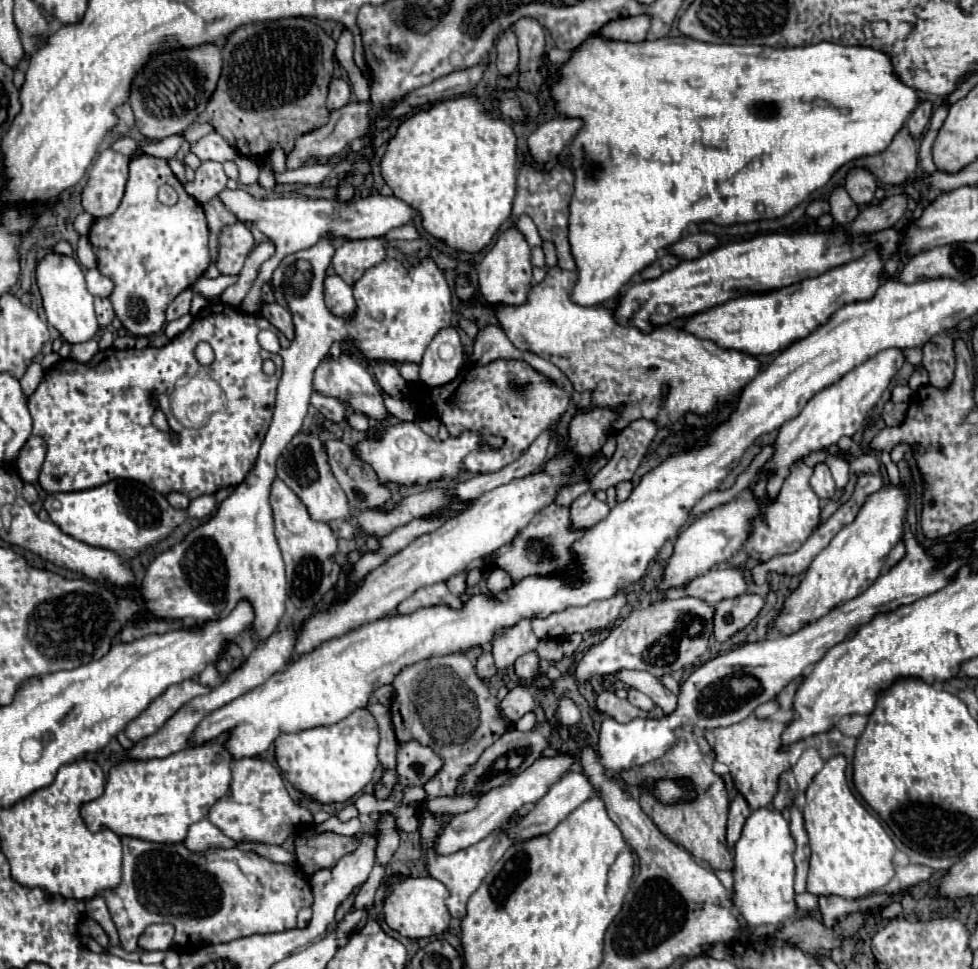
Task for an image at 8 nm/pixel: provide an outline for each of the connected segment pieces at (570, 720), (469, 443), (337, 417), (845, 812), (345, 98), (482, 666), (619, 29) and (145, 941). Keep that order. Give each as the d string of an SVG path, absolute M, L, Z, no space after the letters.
M561 699L557 711L559 711L559 721L563 725L575 725L581 719L581 713L571 699Z
M413 421L413 423L397 423L389 427L381 439L367 437L363 443L355 447L355 453L377 471L381 483L421 485L421 483L437 481L437 479L455 479L457 475L461 475L463 457L471 453L473 449L477 449L479 441L487 441L491 447L499 447L503 443L503 439L499 437L491 437L491 435L483 437L481 433L469 433L469 431L461 433L459 437L449 437L447 441L439 441L425 435L419 423Z
M313 391L311 395L311 405L321 411L329 421L333 423L341 423L347 419L347 409L345 409L345 403L337 397L327 397L327 395L321 395L317 391Z
M835 755L813 777L805 793L805 829L811 845L811 865L807 891L813 895L839 895L843 899L859 899L885 887L893 877L891 857L895 843L883 825L855 799L845 777L847 759Z
M333 79L329 85L329 97L327 97L327 107L329 111L335 111L343 107L345 103L351 101L351 87L343 79Z
M483 651L483 653L479 655L479 659L477 659L475 669L477 669L477 675L479 675L483 681L491 679L491 677L497 673L497 667L495 667L495 661L493 661L493 655L491 655L489 651Z
M637 15L637 17L625 17L625 19L617 19L611 21L609 25L605 25L601 29L603 37L609 39L617 39L617 41L643 41L647 31L649 31L651 19L647 15Z
M151 925L145 929L145 933L139 939L139 947L143 951L157 951L167 949L173 941L173 925Z

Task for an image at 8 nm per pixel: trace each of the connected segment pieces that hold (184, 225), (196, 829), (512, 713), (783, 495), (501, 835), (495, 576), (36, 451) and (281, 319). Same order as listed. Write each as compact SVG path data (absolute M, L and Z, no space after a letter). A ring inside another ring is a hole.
M137 155L129 161L129 179L125 187L125 195L121 199L121 205L115 213L109 217L99 217L93 221L89 231L89 241L93 245L95 257L97 257L97 269L113 281L113 293L109 295L109 301L115 309L115 315L121 319L123 327L131 331L133 335L155 335L165 325L165 309L169 307L169 301L177 297L183 289L191 287L209 267L209 231L207 221L201 203L197 203L191 195L185 193L179 179L169 169L167 161L151 157L151 155ZM169 183L179 193L179 201L173 207L167 207L159 203L157 189L159 185Z
M201 819L189 827L189 833L185 837L185 847L193 853L201 853L211 848L233 848L235 841L223 835L209 819Z
M513 687L505 699L501 701L501 709L505 713L505 717L515 723L517 719L521 719L527 711L535 709L535 701L531 697L531 693L525 687Z
M803 461L791 465L789 477L783 481L775 499L769 499L767 493L763 493L763 473L771 473L771 471L759 471L757 481L753 485L753 495L757 497L763 515L757 521L753 521L749 537L745 541L745 553L757 561L769 561L775 555L797 551L807 541L807 537L817 529L819 513L821 513L821 499L813 493L809 485L809 477L813 469L807 467Z
M427 807L419 809L419 819L421 819L421 855L425 859L425 869L431 877L439 879L447 889L449 889L449 897L447 897L447 909L451 913L451 917L463 919L467 913L467 901L469 897L477 891L477 887L481 885L481 881L485 879L485 875L493 869L493 865L503 857L503 853L513 845L513 837L509 833L505 833L503 829L495 829L493 833L489 833L489 837L485 837L483 841L479 841L477 845L471 845L467 849L459 849L457 853L451 855L439 855L437 853L437 839L445 829L445 819L433 815Z
M495 567L495 569L491 571L491 575L487 577L489 593L499 593L499 591L511 587L511 585L513 585L513 579L511 579L509 573L505 573L503 569L497 569L497 567Z
M29 437L27 443L23 445L21 453L17 455L17 461L15 461L21 479L27 483L35 483L39 477L43 459L45 459L45 439L43 437Z
M265 303L261 307L261 315L281 333L285 333L287 339L293 339L293 321L291 321L291 313L285 307L281 307L279 303Z

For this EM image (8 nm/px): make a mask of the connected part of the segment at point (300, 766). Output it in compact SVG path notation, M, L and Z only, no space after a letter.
M357 709L329 727L313 727L299 733L281 733L275 739L275 759L283 777L307 799L331 805L345 803L373 781L377 761L377 723L367 709Z

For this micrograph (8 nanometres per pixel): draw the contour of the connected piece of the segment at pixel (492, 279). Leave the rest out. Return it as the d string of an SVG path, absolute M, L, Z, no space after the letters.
M509 227L499 235L495 245L487 251L483 261L479 263L479 291L485 301L507 303L507 305L521 305L531 287L531 247L525 241L523 233L517 227Z

